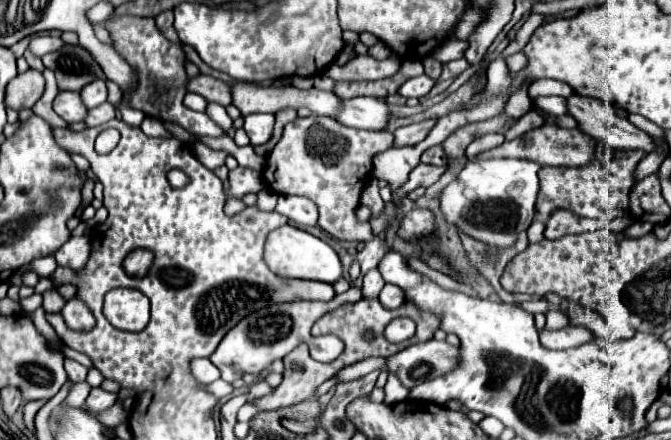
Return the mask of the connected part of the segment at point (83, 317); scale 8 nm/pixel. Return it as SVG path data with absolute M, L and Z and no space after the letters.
M78 295L72 297L64 305L62 315L64 315L68 327L72 327L72 329L90 329L92 327L92 311L82 303L82 299Z

